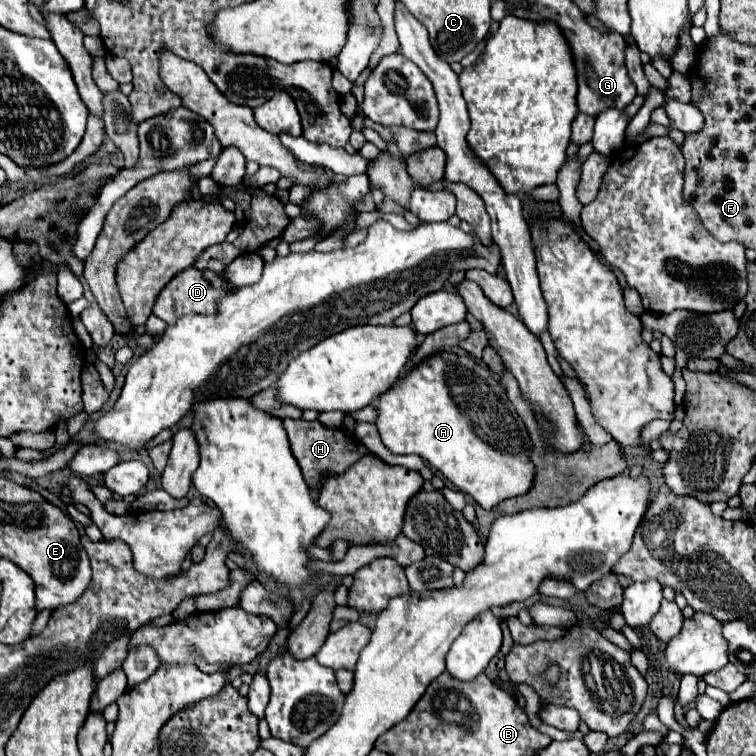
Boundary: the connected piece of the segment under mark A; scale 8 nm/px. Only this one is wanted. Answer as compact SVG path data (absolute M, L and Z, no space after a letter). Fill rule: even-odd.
M440 352L424 360L416 370L406 374L394 388L378 400L378 432L382 442L394 454L418 454L434 470L442 472L458 490L470 494L482 508L492 510L506 498L522 496L534 480L534 464L530 462L532 440L514 404L506 396L506 388L496 376L480 366L472 356L456 356Z

